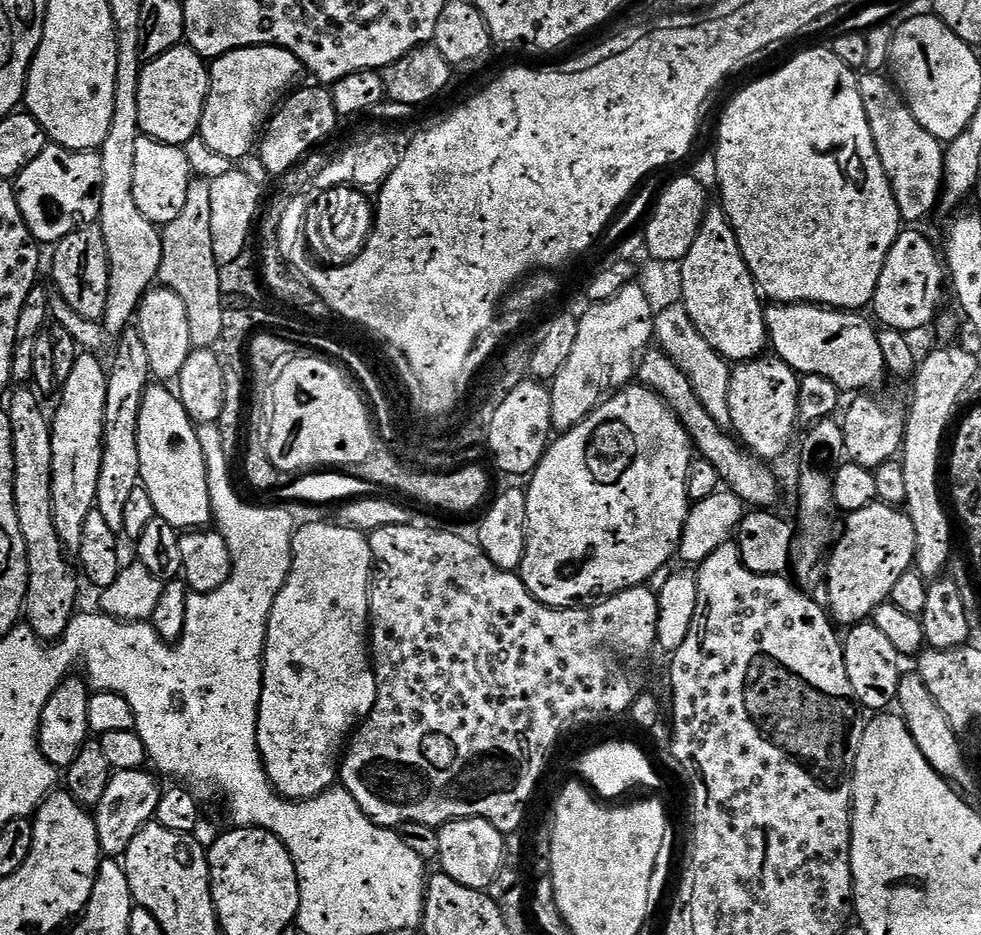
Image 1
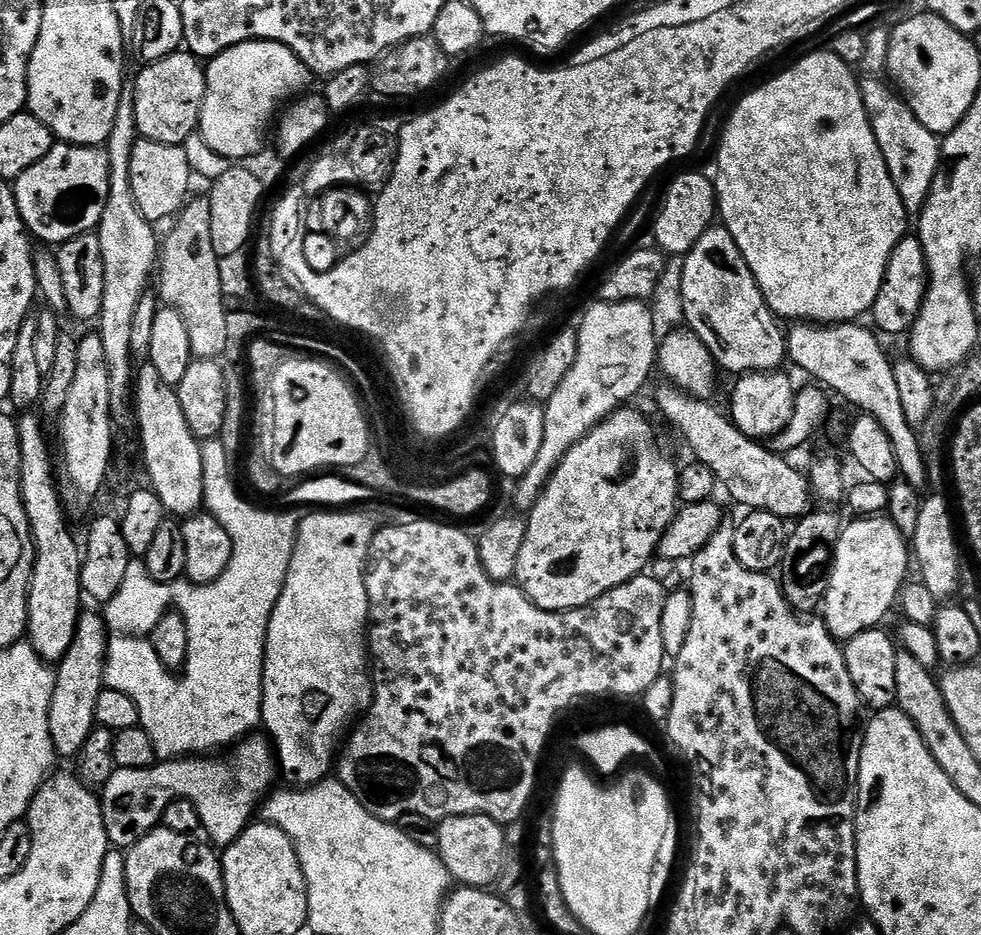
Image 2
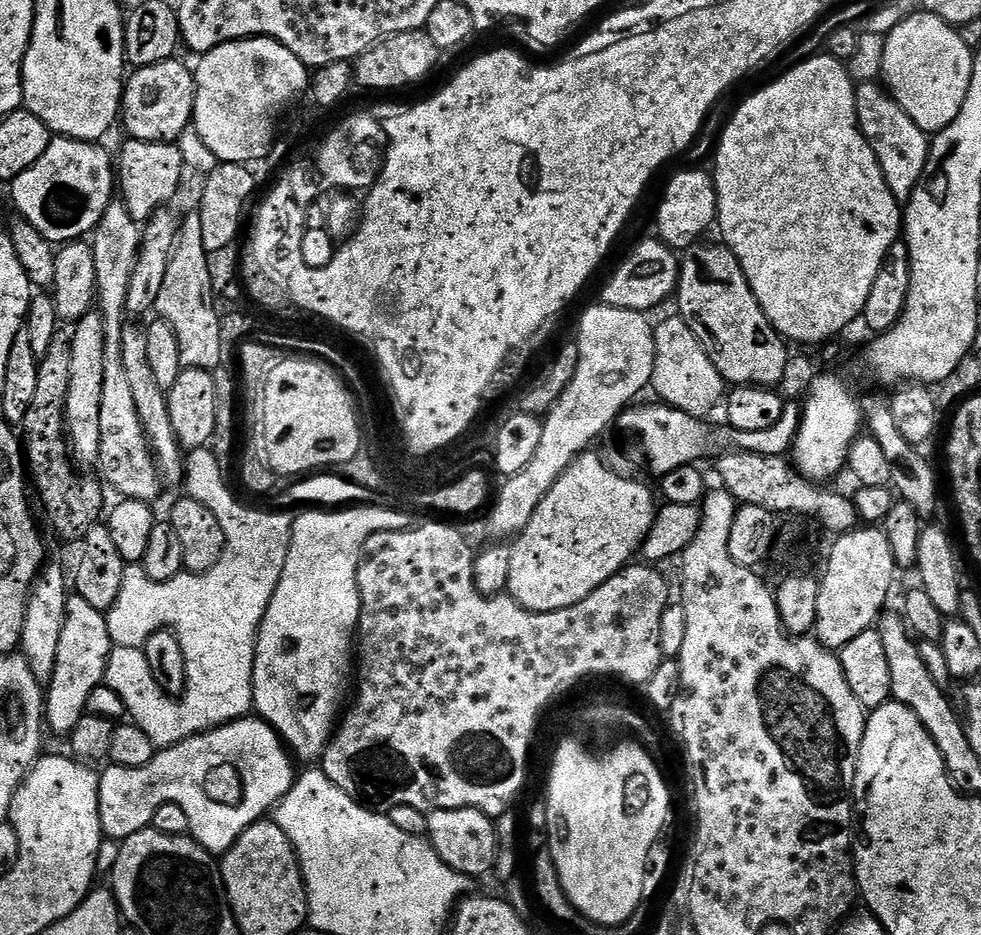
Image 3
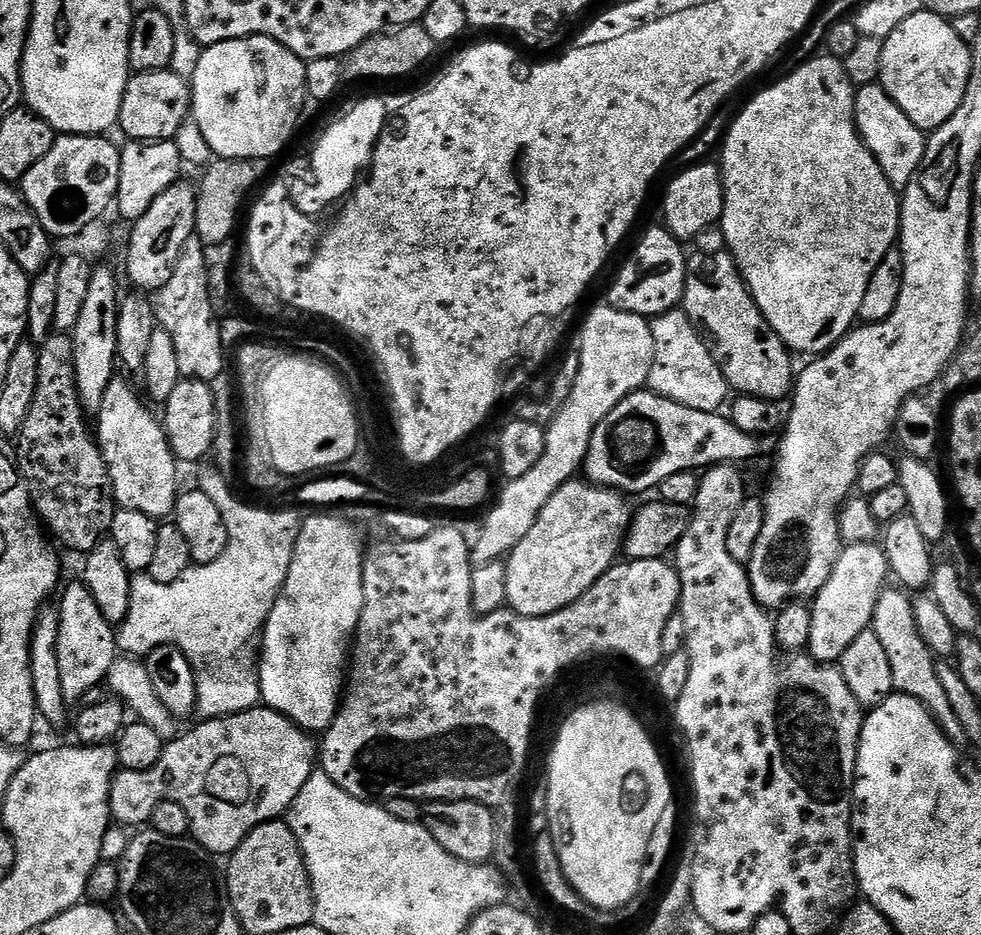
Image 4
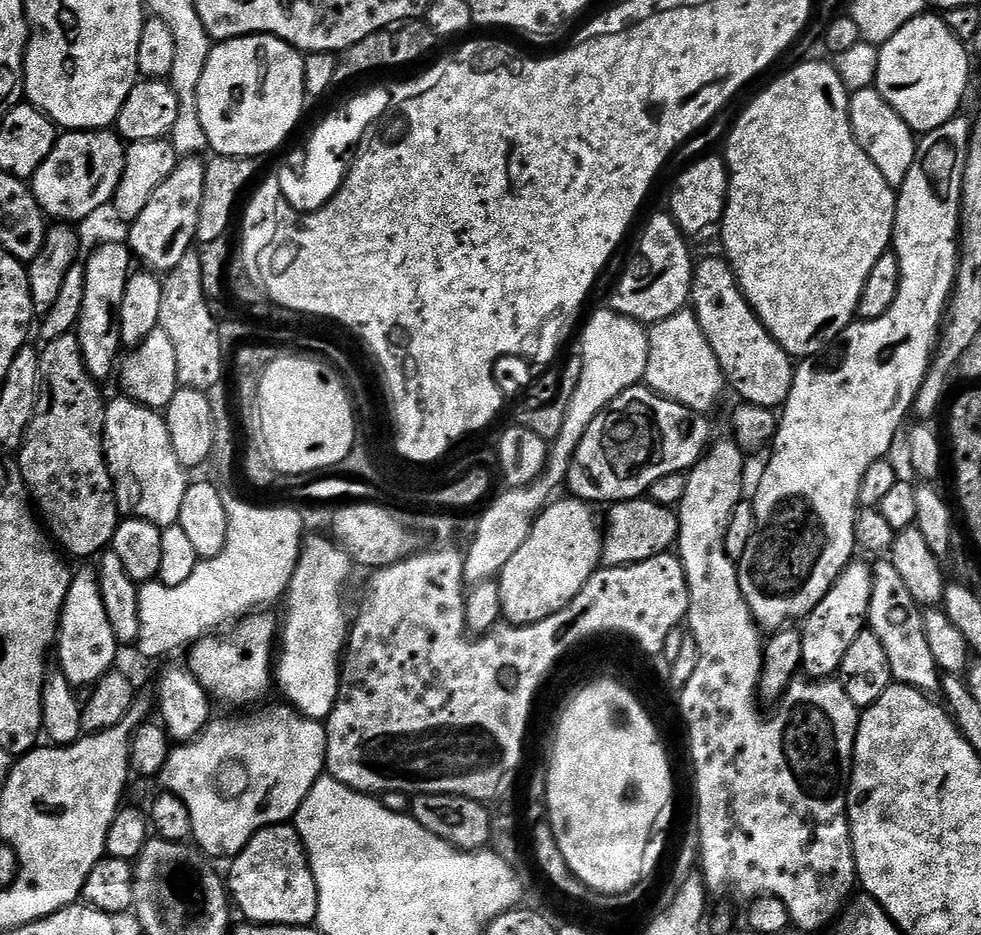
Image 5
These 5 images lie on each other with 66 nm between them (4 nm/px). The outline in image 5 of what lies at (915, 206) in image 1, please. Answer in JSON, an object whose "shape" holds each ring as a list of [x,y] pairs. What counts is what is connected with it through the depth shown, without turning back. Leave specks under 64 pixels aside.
{"shape":[[[872,86],[858,89],[849,95],[848,117],[858,146],[862,146],[870,162],[882,170],[882,178],[886,178],[888,185],[899,189],[916,157],[917,133],[912,131],[910,125],[886,102],[886,98],[882,98],[882,94]]]}

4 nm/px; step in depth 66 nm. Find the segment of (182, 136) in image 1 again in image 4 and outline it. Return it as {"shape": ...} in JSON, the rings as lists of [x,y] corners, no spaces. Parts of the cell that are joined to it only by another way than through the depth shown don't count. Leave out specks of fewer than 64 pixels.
{"shape":[[[137,72],[129,79],[126,94],[122,98],[119,131],[124,131],[132,142],[171,140],[189,119],[191,102],[189,81],[177,72]]]}

